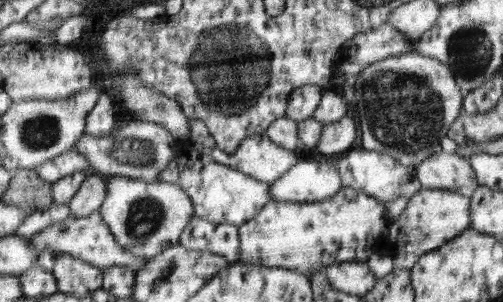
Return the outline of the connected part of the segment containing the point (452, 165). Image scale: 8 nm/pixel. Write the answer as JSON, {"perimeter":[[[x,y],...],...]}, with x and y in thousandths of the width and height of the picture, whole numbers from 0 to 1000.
{"perimeter":[[[877,507],[869,523],[849,523],[827,553],[837,623],[853,629],[897,629],[924,652],[938,649],[952,623],[944,556],[907,507]]]}

